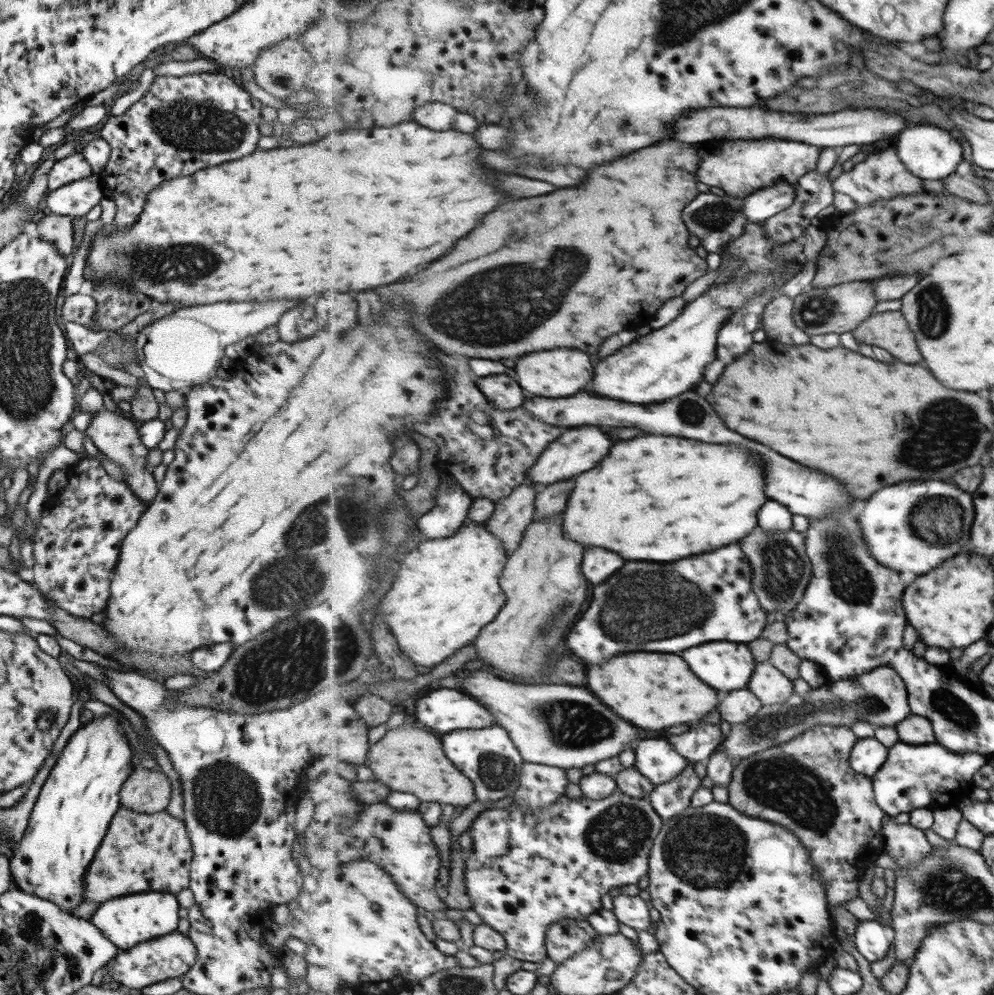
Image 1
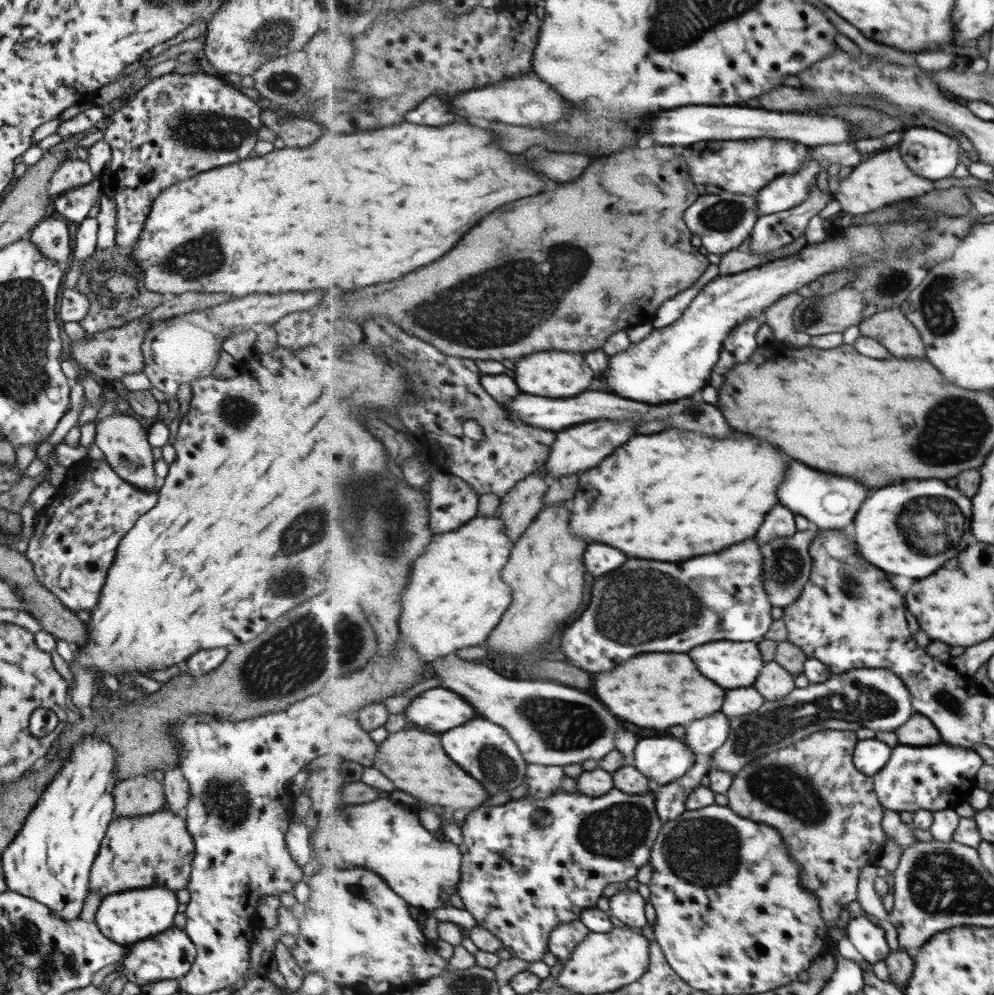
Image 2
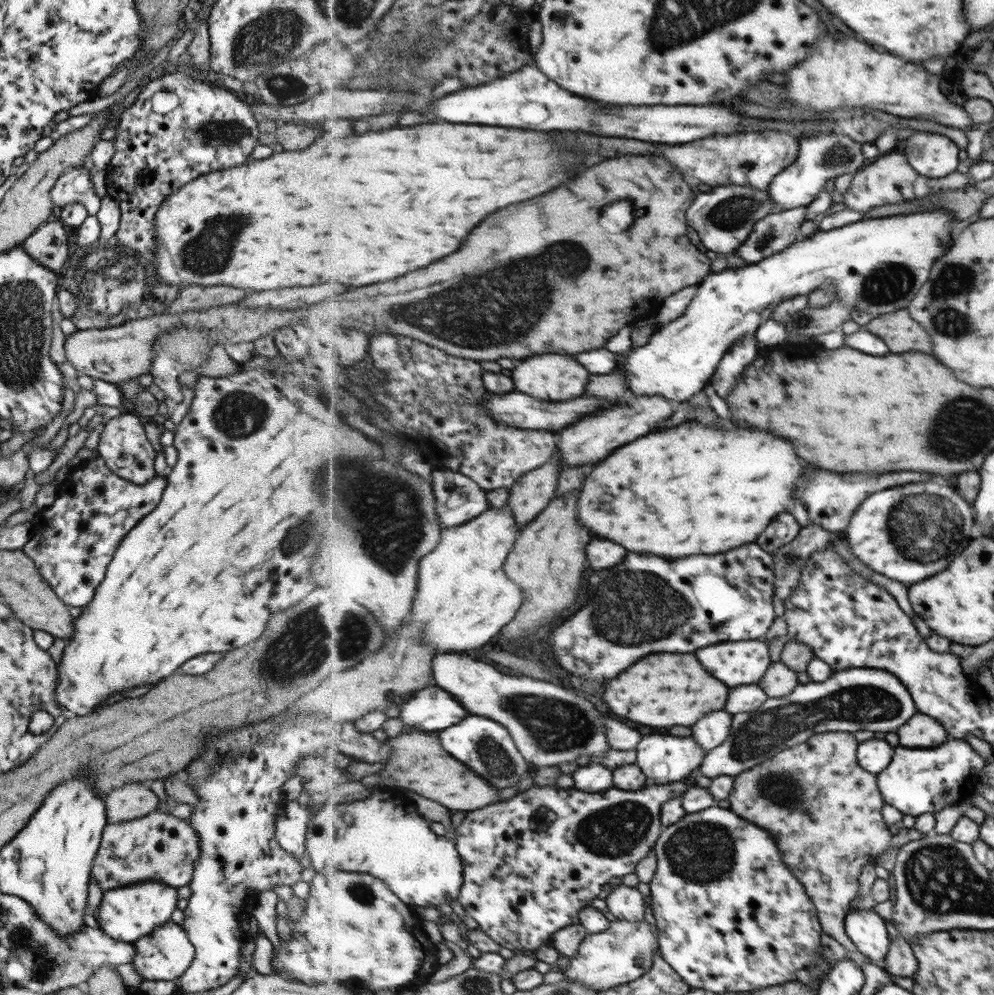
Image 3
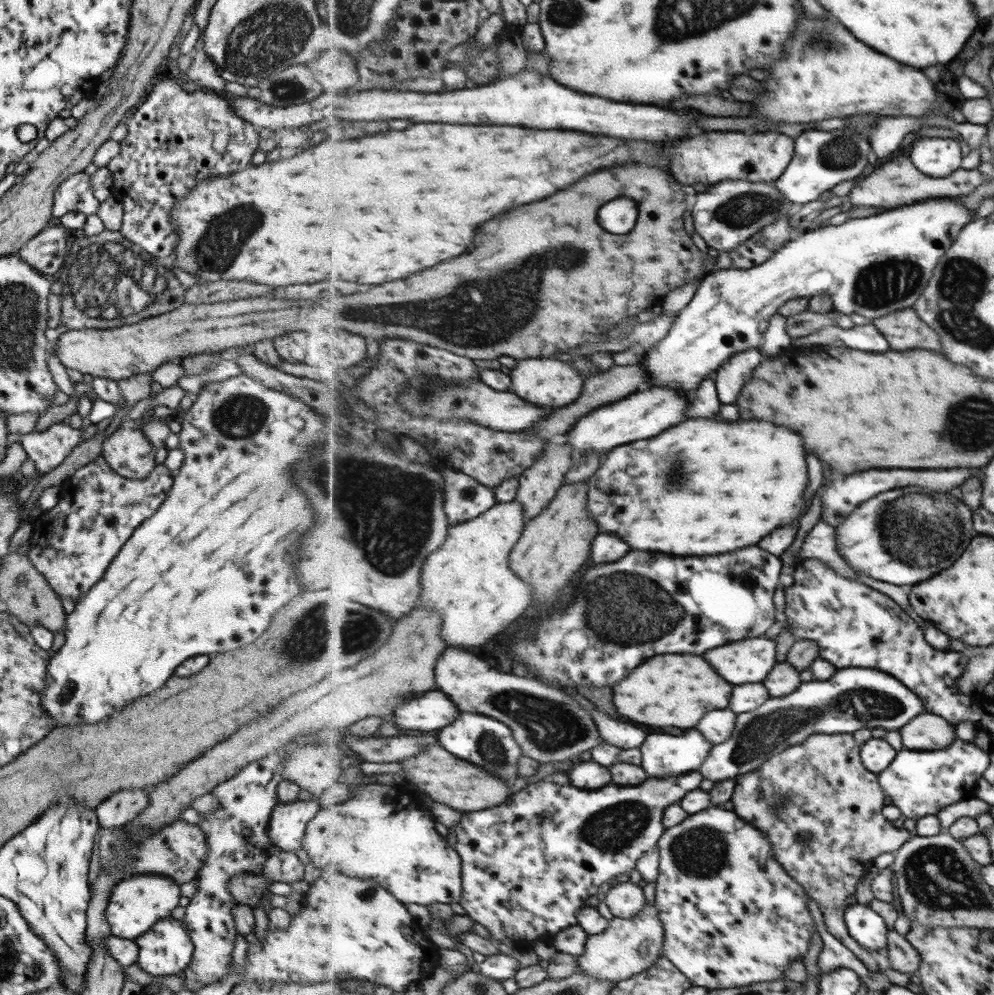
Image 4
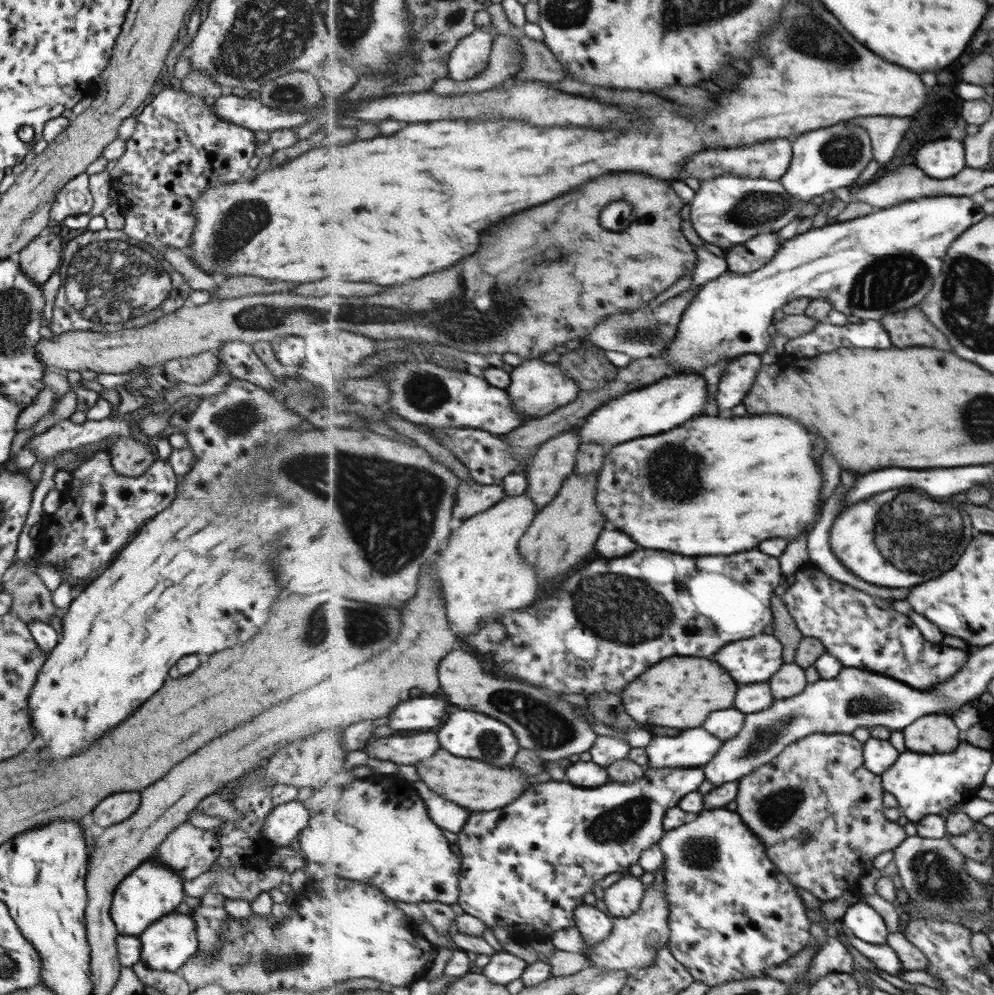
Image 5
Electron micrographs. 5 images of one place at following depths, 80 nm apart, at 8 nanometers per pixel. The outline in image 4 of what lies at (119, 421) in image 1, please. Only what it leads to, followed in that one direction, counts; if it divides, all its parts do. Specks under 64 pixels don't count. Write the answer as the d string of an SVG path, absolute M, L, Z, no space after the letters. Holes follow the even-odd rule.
M143 419L123 421L102 443L101 456L109 468L126 479L145 478L154 467L154 448L141 431Z

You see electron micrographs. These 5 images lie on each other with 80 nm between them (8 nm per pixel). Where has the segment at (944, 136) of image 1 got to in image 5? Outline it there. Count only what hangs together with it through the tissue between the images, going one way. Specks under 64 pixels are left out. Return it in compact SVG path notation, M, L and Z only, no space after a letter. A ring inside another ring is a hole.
M951 137L929 142L917 152L916 164L933 178L954 177L967 167L965 142Z

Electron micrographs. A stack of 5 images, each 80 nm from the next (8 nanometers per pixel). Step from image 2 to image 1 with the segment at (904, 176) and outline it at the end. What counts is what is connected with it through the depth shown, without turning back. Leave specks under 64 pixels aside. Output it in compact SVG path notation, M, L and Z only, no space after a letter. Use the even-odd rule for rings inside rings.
M886 148L855 164L849 172L841 173L834 180L834 206L839 212L854 212L875 204L878 200L889 200L900 194L919 194L926 192L924 178L915 176L895 152L895 148Z

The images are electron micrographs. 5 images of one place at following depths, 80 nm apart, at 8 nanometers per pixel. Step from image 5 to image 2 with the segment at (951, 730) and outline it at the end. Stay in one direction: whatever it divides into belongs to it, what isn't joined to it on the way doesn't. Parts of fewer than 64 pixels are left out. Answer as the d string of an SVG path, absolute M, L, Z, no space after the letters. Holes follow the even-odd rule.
M915 714L896 730L899 743L906 746L930 746L942 743L938 726L923 714Z

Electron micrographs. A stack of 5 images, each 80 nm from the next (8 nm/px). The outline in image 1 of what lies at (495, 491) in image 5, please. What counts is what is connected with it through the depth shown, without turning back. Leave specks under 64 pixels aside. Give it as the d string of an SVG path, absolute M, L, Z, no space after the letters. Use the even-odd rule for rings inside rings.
M441 482L435 510L418 520L421 534L429 539L453 536L466 523L474 501L462 485Z

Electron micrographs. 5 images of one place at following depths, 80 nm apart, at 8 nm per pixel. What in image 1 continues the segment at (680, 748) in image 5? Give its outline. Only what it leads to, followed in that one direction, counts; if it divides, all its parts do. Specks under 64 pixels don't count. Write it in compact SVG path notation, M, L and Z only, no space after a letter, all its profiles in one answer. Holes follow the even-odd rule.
M643 740L637 748L636 770L653 785L663 785L679 777L689 760L675 750L669 740Z

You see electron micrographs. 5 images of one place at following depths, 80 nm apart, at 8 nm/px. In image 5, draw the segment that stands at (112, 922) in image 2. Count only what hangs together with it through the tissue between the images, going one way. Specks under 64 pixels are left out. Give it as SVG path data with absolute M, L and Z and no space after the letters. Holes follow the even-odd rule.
M145 859L115 887L108 910L119 935L137 936L158 918L175 911L184 900L182 880L167 866Z

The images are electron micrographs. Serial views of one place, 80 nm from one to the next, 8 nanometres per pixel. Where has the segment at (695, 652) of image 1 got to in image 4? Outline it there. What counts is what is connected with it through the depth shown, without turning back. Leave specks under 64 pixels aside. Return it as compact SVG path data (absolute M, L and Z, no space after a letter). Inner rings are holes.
M767 636L733 642L709 650L705 658L731 684L765 682L778 662L778 644Z

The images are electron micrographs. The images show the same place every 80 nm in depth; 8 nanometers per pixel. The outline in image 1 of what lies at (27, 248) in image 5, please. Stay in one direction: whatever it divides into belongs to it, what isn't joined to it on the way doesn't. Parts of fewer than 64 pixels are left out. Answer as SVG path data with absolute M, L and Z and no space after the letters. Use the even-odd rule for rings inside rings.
M42 212L35 220L38 237L52 242L54 249L63 257L70 257L73 251L71 249L73 246L71 219L71 216Z

